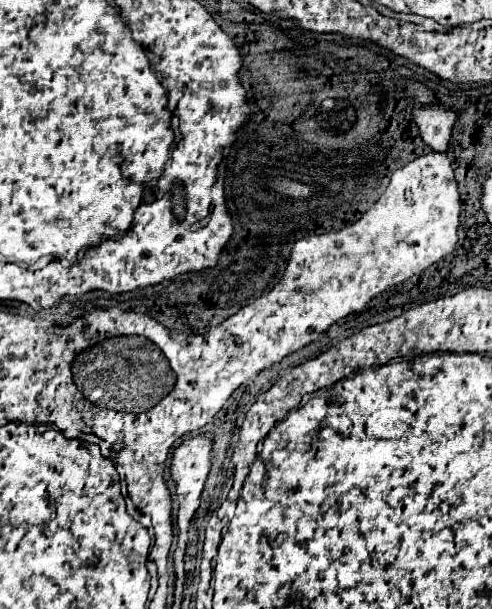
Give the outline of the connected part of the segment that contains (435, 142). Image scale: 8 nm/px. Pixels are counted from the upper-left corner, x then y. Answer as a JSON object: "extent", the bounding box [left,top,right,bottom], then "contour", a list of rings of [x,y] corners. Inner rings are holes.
{"extent":[413,106,457,152],"contour":[[[415,106],[413,116],[425,144],[429,144],[433,150],[445,152],[457,114],[443,106],[427,106],[427,108]]]}

